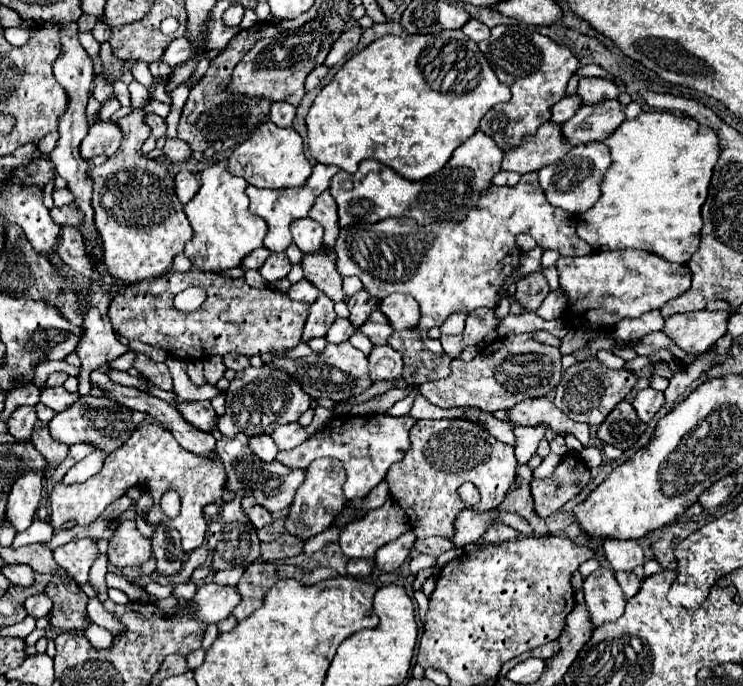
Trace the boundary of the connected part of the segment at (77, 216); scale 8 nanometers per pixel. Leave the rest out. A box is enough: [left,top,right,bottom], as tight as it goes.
[50,203,84,231]

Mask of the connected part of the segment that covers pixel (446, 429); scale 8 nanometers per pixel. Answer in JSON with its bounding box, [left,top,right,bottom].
[386,419,518,539]

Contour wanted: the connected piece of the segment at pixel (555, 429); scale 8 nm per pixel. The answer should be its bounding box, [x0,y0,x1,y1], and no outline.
[508,399,590,447]

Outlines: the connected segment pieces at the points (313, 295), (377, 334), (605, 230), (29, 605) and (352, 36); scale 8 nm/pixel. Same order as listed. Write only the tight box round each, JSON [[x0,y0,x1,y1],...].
[[288,279,320,305],[360,311,392,345],[578,111,720,263],[24,593,52,619],[326,27,362,67]]

